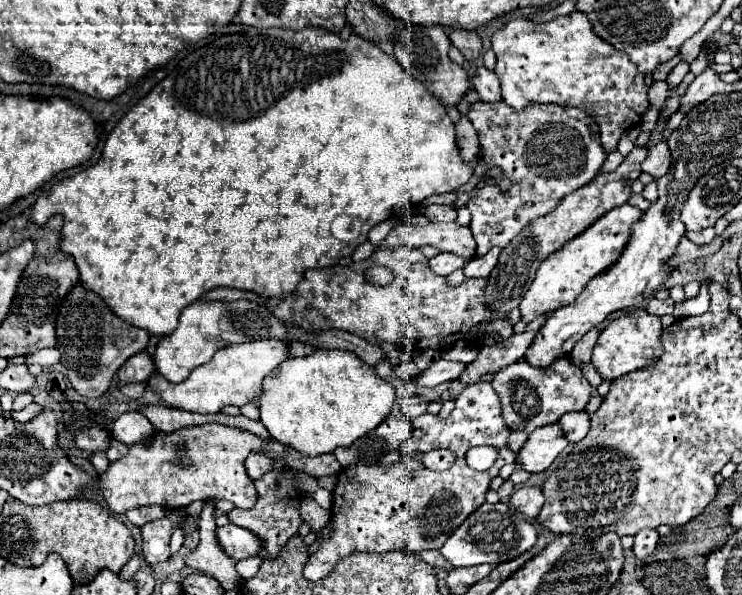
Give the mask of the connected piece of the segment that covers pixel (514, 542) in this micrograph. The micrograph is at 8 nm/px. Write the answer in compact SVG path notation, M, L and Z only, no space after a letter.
M483 503L479 509L475 509L475 513L471 513L471 517L467 517L467 521L463 521L463 525L459 525L459 529L455 529L455 533L451 533L451 537L447 537L439 551L453 567L471 567L481 563L495 565L515 559L517 555L533 547L535 539L535 527L527 519L517 517L513 509L509 509L509 505Z

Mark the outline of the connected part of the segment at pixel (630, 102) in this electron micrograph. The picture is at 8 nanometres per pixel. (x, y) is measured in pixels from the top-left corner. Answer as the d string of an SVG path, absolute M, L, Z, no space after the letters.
M573 11L547 23L533 23L525 17L513 19L491 37L491 45L497 55L495 73L507 105L515 109L527 103L589 107L607 153L617 147L627 129L639 125L649 107L645 77L623 51L617 51L591 31L585 13Z

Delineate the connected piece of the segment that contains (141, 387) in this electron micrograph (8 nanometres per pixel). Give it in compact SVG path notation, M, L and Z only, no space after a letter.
M131 383L131 385L119 385L117 387L123 395L127 395L127 397L131 397L131 399L139 399L141 395L143 395L143 391L145 391L145 383Z

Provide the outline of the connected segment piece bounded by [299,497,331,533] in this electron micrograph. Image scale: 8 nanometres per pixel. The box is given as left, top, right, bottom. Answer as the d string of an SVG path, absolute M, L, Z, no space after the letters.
M305 497L303 501L301 501L301 507L299 507L299 511L301 511L301 517L303 517L303 521L305 523L309 523L311 525L311 529L317 533L329 519L331 519L331 513L329 511L325 511L323 507L319 507L317 505L317 501L313 499L313 497Z

